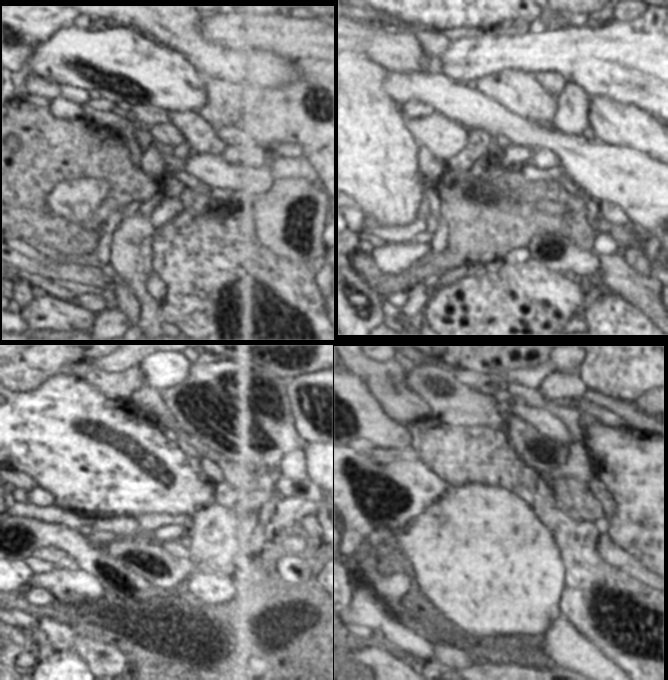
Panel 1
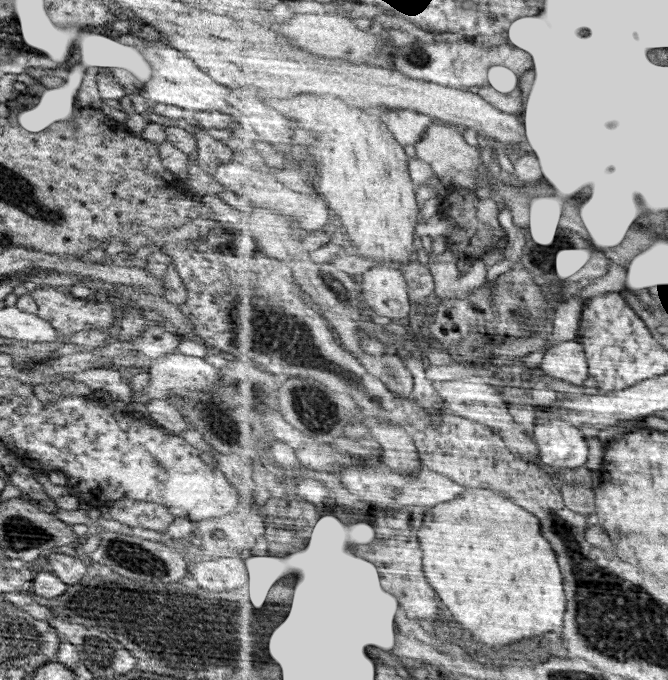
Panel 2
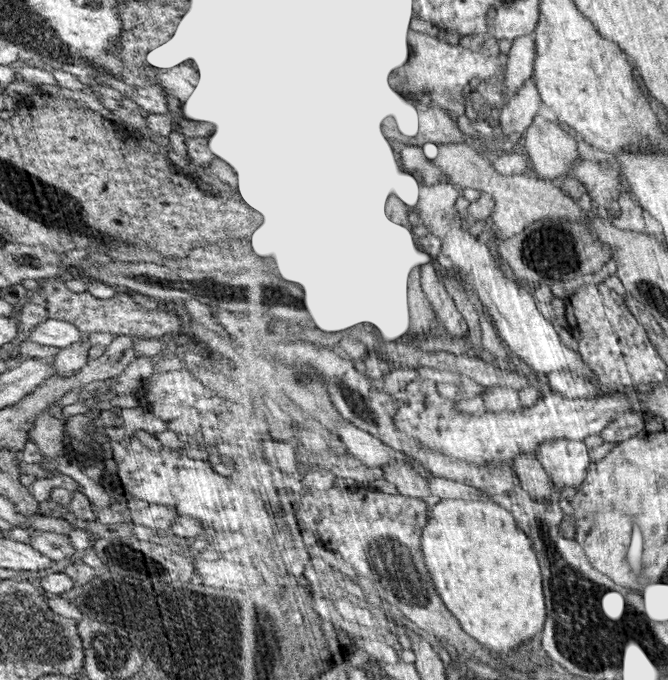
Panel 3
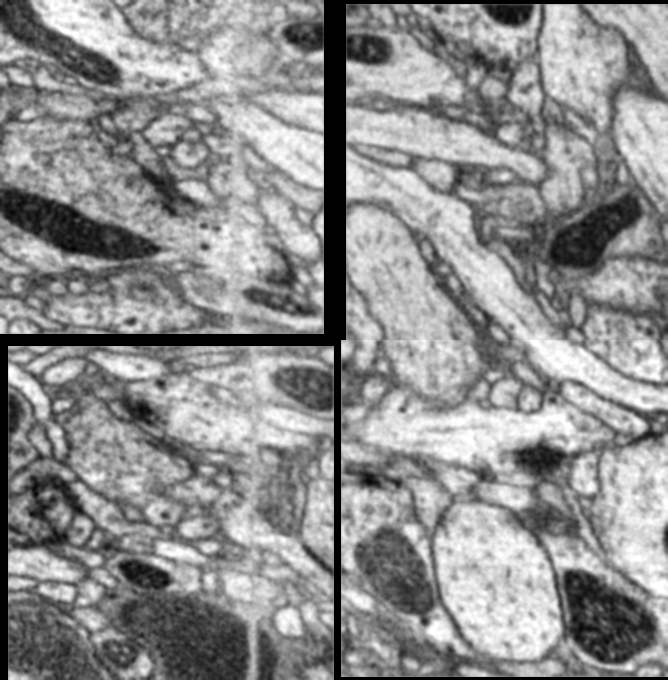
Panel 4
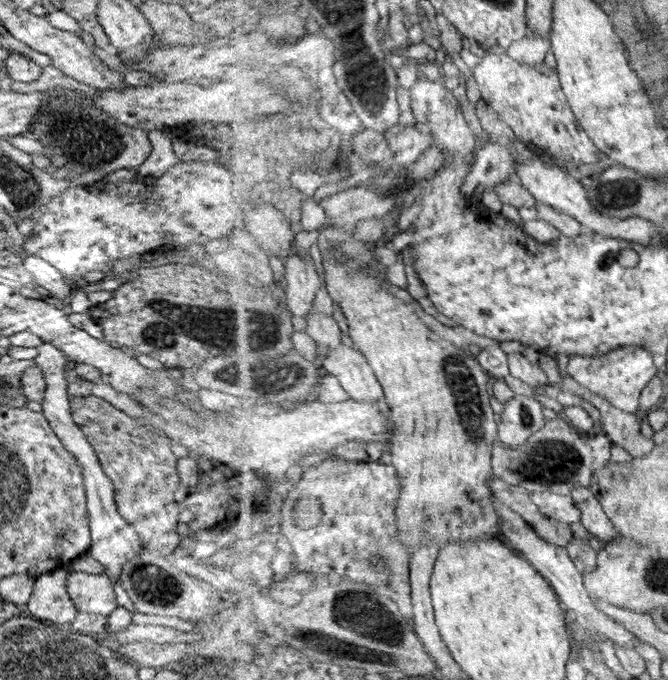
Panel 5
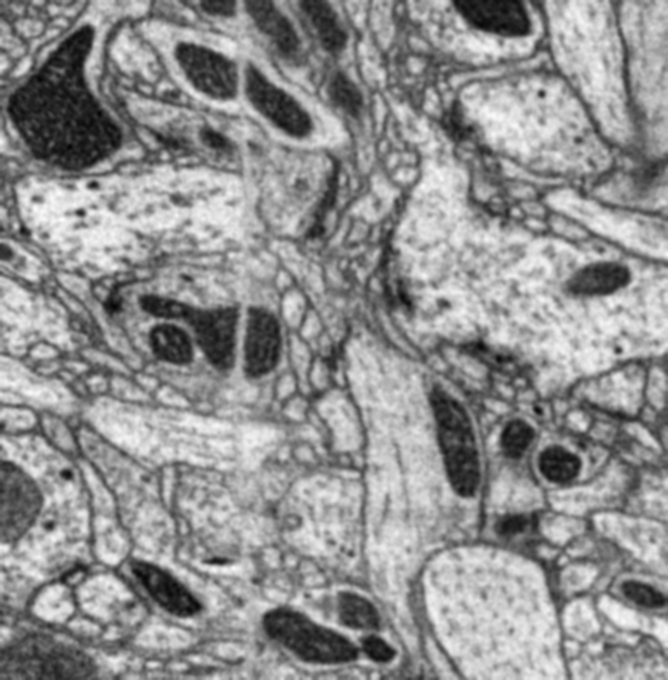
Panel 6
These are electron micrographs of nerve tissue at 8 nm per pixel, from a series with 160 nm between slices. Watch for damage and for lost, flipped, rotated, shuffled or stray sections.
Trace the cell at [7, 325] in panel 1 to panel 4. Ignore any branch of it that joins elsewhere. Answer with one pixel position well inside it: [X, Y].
[131, 368]

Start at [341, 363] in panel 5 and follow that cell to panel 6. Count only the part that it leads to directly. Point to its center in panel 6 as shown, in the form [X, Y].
[335, 405]

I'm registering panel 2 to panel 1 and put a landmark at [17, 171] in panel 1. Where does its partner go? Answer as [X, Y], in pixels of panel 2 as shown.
[15, 165]

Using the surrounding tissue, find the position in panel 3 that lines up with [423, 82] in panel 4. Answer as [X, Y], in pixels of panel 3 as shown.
[416, 72]

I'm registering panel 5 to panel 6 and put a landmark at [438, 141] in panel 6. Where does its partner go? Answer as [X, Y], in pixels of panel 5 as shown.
[448, 122]

